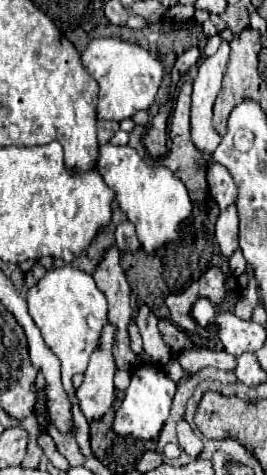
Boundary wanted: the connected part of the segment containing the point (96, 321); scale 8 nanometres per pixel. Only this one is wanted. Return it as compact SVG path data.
M64 265L64 267L56 267L56 269L46 271L46 275L34 287L28 289L26 299L28 299L30 317L38 325L44 343L52 349L52 353L62 363L62 387L64 387L64 391L70 399L70 405L72 405L74 437L80 447L80 453L90 459L92 451L90 451L90 439L88 439L88 421L80 411L76 389L72 385L72 377L76 373L86 371L90 353L98 347L98 337L102 333L102 327L106 325L106 313L108 313L106 297L98 289L98 285L94 283L92 275L80 271L72 265Z

